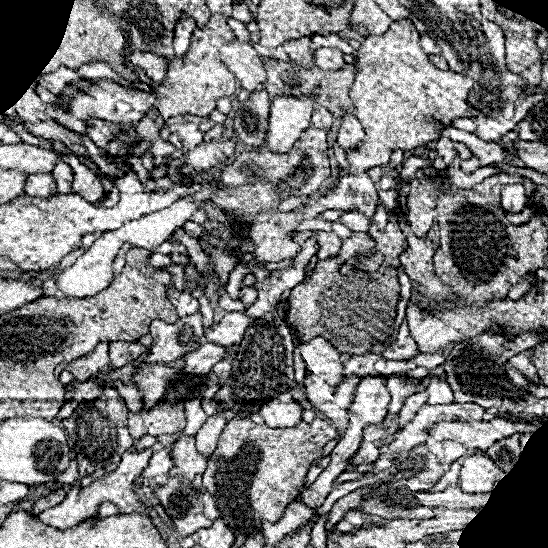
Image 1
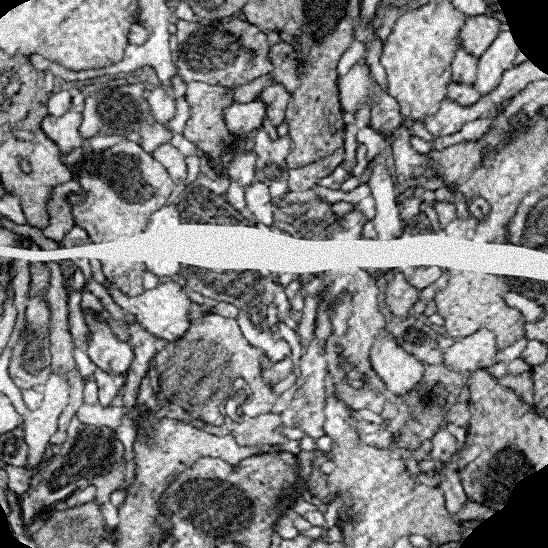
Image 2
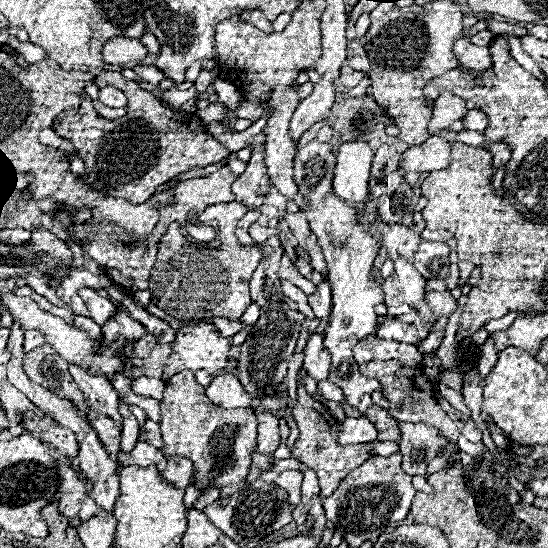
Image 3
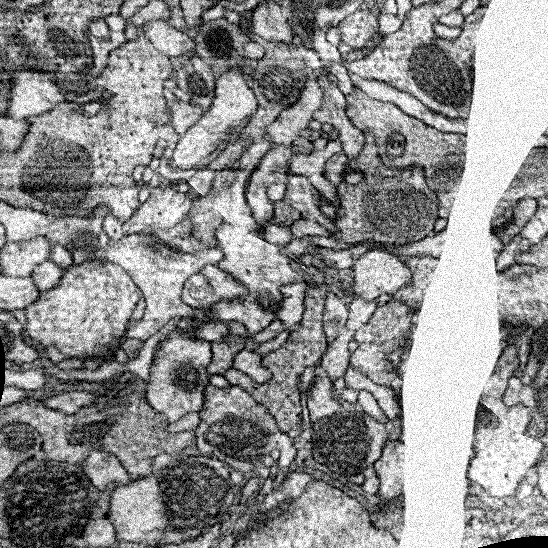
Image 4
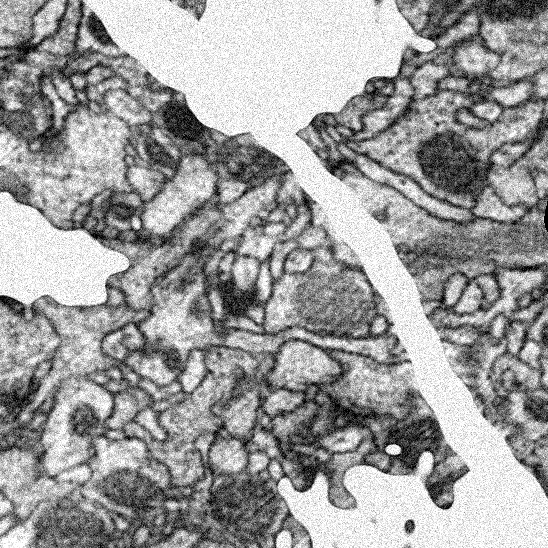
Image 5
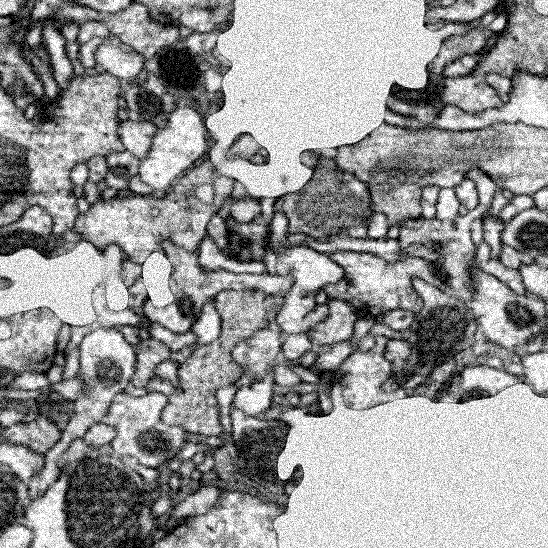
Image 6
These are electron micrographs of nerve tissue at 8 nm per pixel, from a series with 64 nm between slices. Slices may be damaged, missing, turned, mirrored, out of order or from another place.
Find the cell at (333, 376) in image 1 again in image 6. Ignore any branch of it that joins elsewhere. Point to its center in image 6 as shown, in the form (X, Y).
(305, 270)

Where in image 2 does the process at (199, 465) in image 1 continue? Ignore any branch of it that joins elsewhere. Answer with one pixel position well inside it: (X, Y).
(152, 134)

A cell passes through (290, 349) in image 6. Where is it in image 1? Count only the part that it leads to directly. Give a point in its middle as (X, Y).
(282, 412)

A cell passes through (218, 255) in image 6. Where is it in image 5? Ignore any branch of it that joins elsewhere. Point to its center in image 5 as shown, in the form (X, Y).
(233, 322)

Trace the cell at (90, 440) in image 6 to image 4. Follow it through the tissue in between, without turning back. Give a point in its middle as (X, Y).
(189, 423)

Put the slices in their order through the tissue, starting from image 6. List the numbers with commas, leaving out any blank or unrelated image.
6, 5, 4, 3, 2, 1

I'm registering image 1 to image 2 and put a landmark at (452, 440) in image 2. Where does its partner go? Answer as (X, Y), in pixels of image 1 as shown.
(319, 51)

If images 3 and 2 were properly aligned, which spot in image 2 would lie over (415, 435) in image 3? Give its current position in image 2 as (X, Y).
(295, 75)

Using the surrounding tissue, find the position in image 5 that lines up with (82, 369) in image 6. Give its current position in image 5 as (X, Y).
(57, 411)

